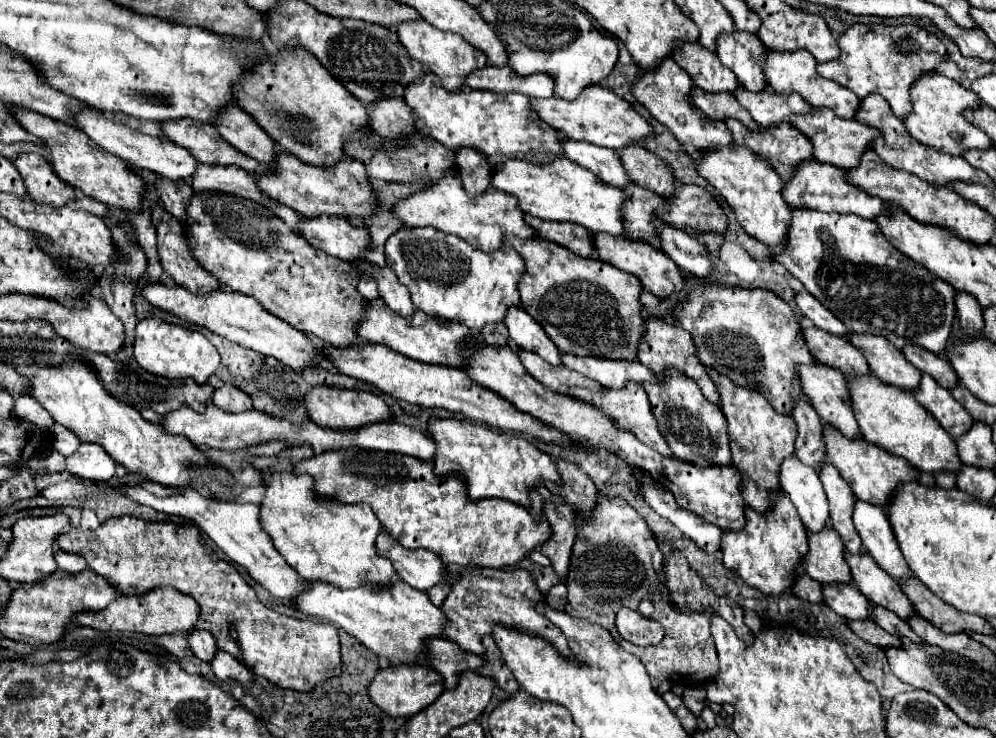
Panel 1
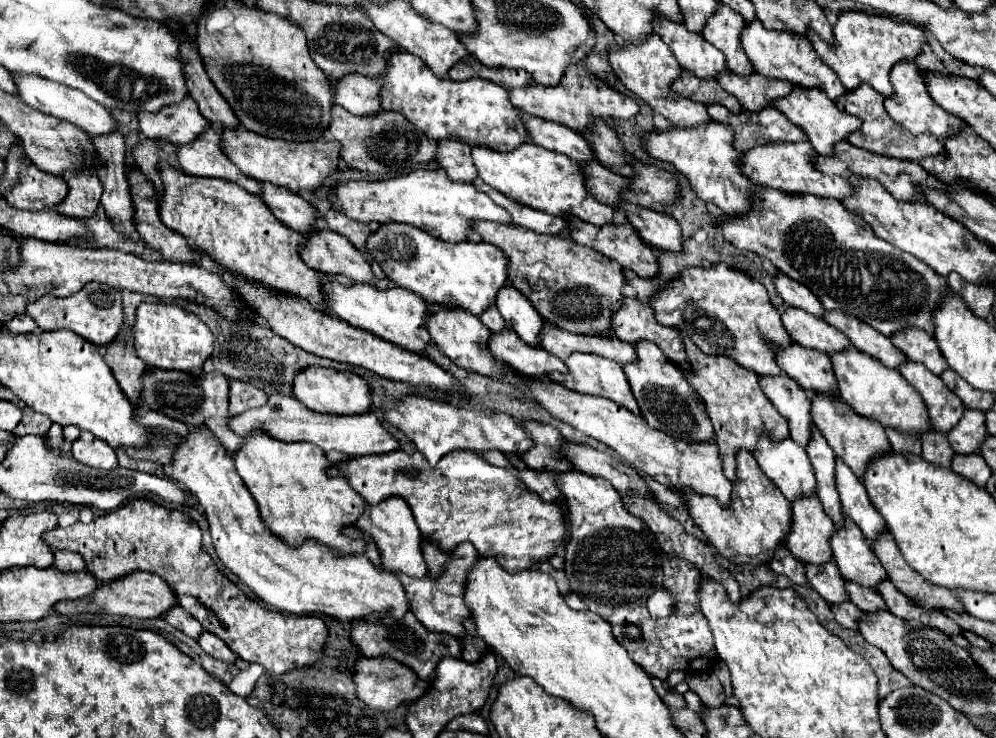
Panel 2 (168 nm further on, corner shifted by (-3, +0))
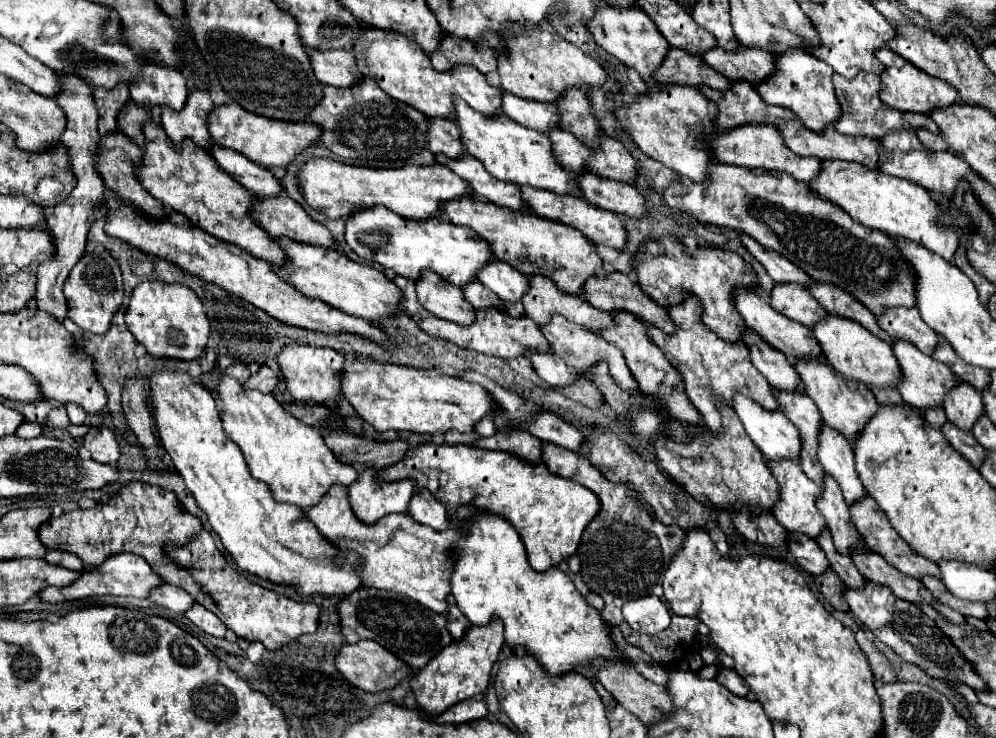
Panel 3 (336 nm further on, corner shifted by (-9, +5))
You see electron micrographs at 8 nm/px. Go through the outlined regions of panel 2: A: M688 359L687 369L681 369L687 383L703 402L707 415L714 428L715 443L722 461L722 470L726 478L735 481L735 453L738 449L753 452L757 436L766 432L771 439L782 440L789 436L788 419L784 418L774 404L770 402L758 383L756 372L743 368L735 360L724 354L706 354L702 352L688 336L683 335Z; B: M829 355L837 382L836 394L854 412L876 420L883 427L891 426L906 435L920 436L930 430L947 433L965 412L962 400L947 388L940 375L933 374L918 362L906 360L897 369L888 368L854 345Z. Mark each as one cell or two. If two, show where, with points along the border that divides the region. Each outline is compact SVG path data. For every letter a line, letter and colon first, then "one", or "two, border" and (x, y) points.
A: one
B: two, border (897, 369), (921, 398), (925, 406), (927, 421), (933, 429)

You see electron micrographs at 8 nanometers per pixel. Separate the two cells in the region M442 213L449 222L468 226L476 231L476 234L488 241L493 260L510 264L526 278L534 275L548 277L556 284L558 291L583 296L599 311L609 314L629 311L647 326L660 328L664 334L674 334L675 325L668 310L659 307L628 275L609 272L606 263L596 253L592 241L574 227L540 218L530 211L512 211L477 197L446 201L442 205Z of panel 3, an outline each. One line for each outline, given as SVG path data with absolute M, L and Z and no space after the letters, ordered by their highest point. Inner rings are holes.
M477 197L446 201L442 213L449 222L468 226L488 241L493 260L510 264L526 278L534 275L548 277L564 294L583 296L584 285L590 277L609 275L608 267L596 253L592 241L574 227L564 226L556 220L540 218L530 211L512 211Z
M609 272L608 277L605 278L590 277L584 285L583 297L599 311L605 311L609 314L615 311L629 311L647 326L660 328L664 334L674 334L675 325L668 315L668 310L659 307L658 303L643 293L639 285L624 273Z

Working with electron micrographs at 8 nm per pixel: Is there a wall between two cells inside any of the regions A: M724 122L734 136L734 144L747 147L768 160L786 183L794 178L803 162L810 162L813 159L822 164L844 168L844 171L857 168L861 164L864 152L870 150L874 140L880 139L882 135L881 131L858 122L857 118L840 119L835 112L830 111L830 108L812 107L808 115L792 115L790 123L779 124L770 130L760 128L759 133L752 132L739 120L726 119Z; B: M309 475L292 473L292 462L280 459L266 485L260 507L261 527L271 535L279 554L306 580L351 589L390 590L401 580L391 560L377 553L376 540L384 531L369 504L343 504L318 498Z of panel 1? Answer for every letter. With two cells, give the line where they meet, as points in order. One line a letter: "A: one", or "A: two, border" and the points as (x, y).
A: two, border (790, 123), (810, 141), (814, 158)
B: one

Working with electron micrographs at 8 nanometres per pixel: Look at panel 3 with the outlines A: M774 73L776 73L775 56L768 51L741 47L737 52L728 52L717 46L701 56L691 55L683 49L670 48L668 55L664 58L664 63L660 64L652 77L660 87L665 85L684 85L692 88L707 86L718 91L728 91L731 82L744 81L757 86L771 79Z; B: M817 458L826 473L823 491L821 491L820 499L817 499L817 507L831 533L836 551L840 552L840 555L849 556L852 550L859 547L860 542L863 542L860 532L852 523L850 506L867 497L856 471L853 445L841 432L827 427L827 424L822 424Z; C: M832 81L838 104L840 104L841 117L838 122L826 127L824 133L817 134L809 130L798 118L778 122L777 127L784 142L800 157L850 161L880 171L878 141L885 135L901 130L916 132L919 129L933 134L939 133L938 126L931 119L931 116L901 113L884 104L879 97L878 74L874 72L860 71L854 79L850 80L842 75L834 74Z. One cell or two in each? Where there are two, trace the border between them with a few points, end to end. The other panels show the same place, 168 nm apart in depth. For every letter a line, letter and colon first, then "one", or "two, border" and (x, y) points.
A: two, border (701, 56), (702, 59), (723, 74), (730, 82)
B: two, border (826, 474), (835, 480), (841, 490), (843, 499), (849, 506)
C: two, border (832, 126), (842, 134), (878, 140)

